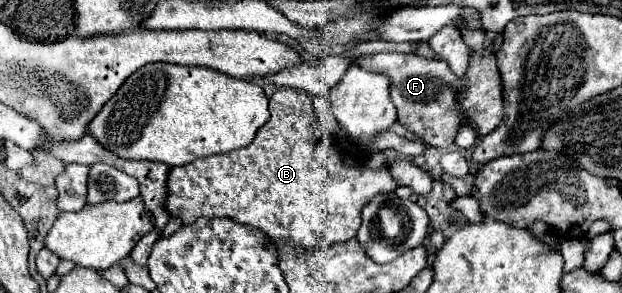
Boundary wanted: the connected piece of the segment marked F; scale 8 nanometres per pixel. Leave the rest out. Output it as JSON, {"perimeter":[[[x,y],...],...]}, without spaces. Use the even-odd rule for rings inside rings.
{"perimeter":[[[489,50],[475,52],[469,62],[467,76],[459,80],[447,62],[441,60],[425,60],[413,54],[401,52],[381,52],[371,56],[359,56],[351,60],[351,64],[359,64],[367,72],[379,72],[389,76],[391,80],[391,100],[397,108],[397,120],[409,128],[415,136],[419,136],[425,144],[447,150],[461,126],[461,110],[477,130],[479,136],[487,136],[493,132],[503,120],[503,92],[501,78],[495,66],[495,54]]]}

